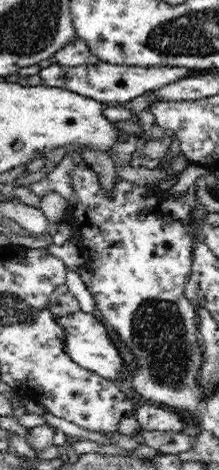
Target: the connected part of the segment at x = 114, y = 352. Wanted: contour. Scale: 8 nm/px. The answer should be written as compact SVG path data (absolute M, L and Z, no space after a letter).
M81 309L56 319L58 324L61 324L65 328L65 348L75 361L75 364L78 364L81 368L95 372L97 375L103 376L103 378L109 378L110 381L117 380L119 376L127 374L127 368L123 364L119 350L113 346L109 334L107 334L105 323L101 324L92 313L83 312Z

